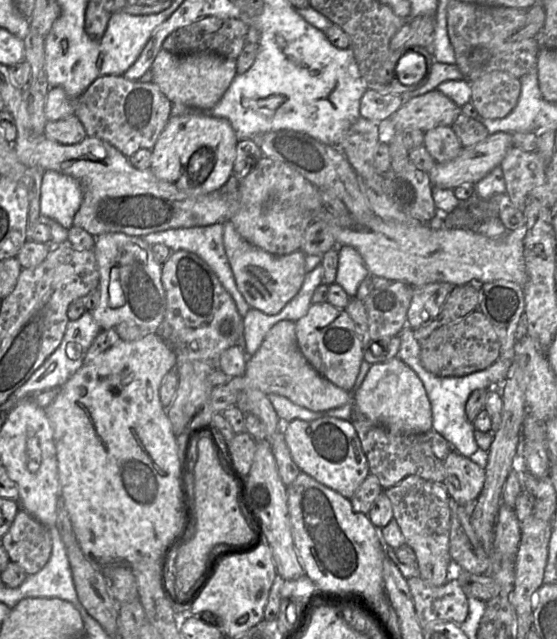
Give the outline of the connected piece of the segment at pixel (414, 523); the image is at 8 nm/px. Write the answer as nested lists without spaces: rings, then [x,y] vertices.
[[[409,475],[384,490],[392,504],[393,519],[398,523],[405,543],[415,552],[419,576],[433,586],[442,586],[451,579],[453,561],[449,552],[450,506],[443,483]]]

